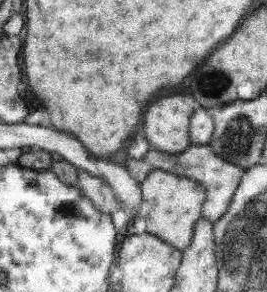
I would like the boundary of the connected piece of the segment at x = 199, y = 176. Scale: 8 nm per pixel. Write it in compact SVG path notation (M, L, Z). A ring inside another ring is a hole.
M188 145L187 150L176 155L165 155L163 152L149 151L143 156L142 160L127 158L125 168L136 175L136 181L143 182L147 175L156 169L171 172L172 175L188 177L204 185L207 189L207 201L203 203L202 217L208 219L214 225L215 221L227 213L228 206L231 205L235 195L236 186L240 185L240 178L244 175L244 169L239 164L228 163L219 155L211 151L208 145Z

